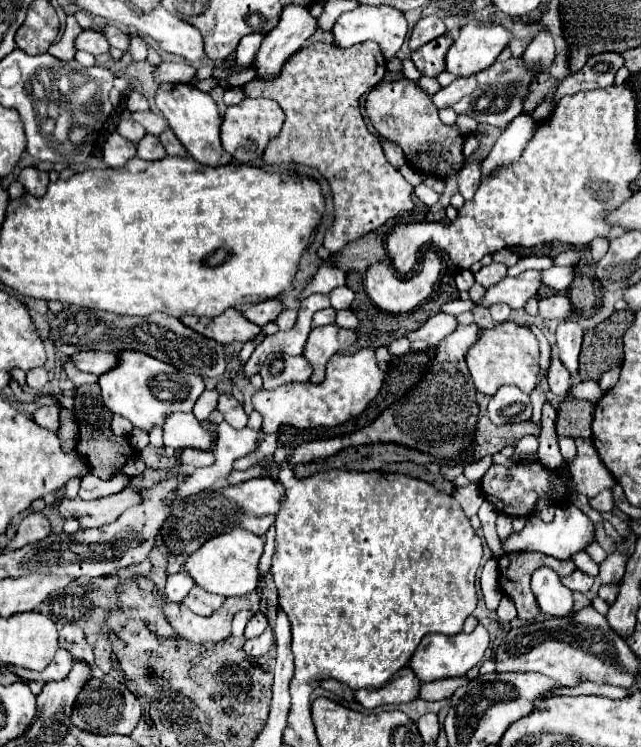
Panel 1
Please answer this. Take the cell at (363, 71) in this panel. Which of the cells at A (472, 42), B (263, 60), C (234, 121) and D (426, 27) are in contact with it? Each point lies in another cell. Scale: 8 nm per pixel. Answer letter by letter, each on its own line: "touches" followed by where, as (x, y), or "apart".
A: apart
B: touches (280, 70)
C: touches (283, 121)
D: apart

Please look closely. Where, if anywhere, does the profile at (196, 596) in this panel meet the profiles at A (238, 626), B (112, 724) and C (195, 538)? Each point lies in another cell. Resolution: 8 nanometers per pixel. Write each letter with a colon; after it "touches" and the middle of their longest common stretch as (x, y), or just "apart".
A: apart
B: apart
C: apart

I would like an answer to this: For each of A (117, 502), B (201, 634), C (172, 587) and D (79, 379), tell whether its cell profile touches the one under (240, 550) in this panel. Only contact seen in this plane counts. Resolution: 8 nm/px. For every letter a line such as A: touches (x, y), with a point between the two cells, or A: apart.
A: apart
B: touches (240, 595)
C: touches (190, 575)
D: apart

